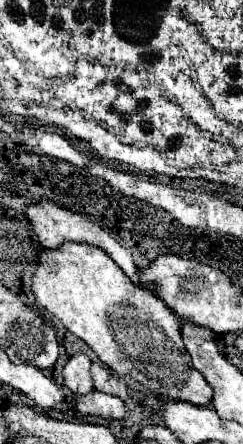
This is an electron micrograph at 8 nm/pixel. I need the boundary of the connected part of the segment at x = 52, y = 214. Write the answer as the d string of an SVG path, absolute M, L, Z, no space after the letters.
M42 202L42 204L36 204L36 206L28 206L26 208L26 216L28 220L32 222L34 226L34 232L38 234L38 240L44 248L58 248L60 244L64 242L80 242L80 244L90 244L90 246L96 246L100 250L104 250L122 270L124 274L136 284L136 286L142 286L142 288L148 288L148 284L142 284L140 280L140 274L138 274L138 268L134 264L134 258L132 258L132 252L126 250L124 246L120 246L108 232L104 232L100 226L96 226L94 222L90 222L88 218L80 216L80 214L74 214L74 212L68 212L64 208L60 208L58 204L54 202Z

